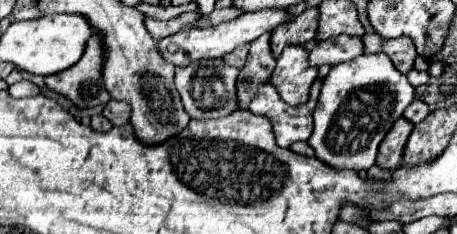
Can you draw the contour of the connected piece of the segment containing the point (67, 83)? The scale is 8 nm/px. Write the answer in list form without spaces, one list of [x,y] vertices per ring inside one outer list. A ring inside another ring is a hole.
[[[95,34],[87,41],[81,60],[59,74],[47,76],[45,86],[71,100],[75,108],[95,108],[109,102],[109,94],[101,82],[103,43]]]

